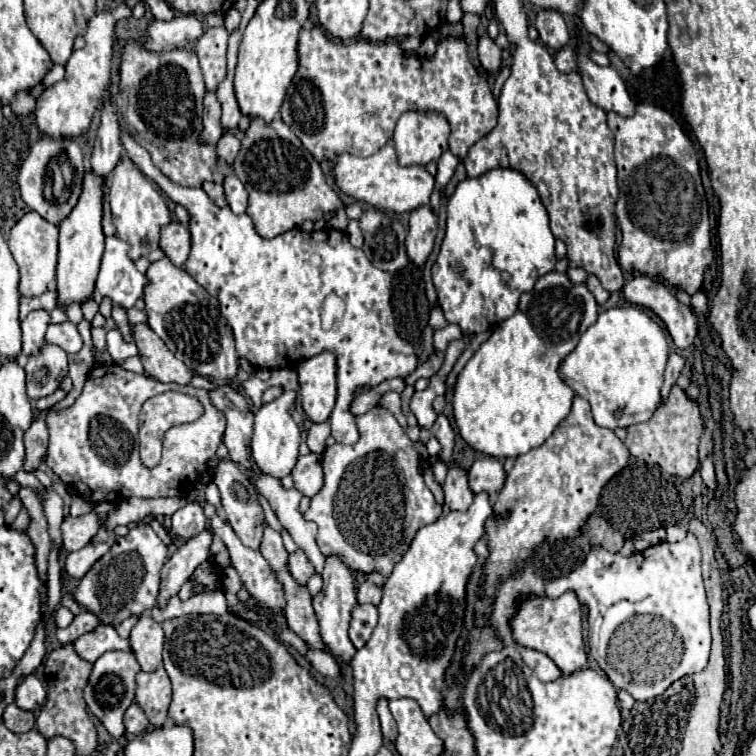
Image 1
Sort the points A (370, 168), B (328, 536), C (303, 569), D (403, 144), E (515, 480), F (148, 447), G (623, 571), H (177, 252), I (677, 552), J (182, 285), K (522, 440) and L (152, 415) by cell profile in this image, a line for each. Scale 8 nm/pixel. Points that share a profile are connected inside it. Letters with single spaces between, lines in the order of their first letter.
A
B
C
D
E
F L
G I
H
J
K

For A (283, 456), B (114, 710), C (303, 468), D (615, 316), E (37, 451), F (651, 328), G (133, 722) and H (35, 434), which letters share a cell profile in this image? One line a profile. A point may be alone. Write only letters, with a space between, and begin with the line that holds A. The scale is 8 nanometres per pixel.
A
B
C
D F
E H
G

